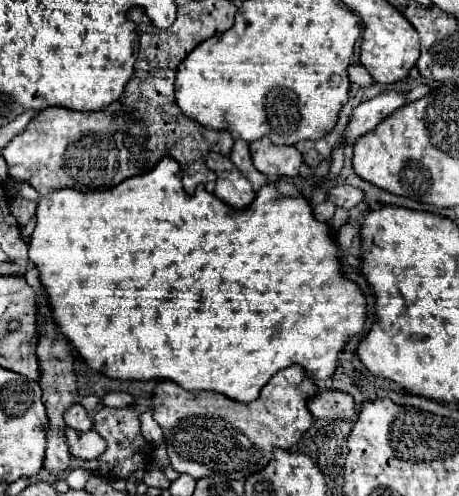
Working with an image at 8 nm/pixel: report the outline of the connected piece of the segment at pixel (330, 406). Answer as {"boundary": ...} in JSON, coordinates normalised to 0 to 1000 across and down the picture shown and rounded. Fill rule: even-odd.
{"boundary":[[[706,784],[671,808],[671,825],[693,845],[771,845],[767,796],[732,784]]]}

